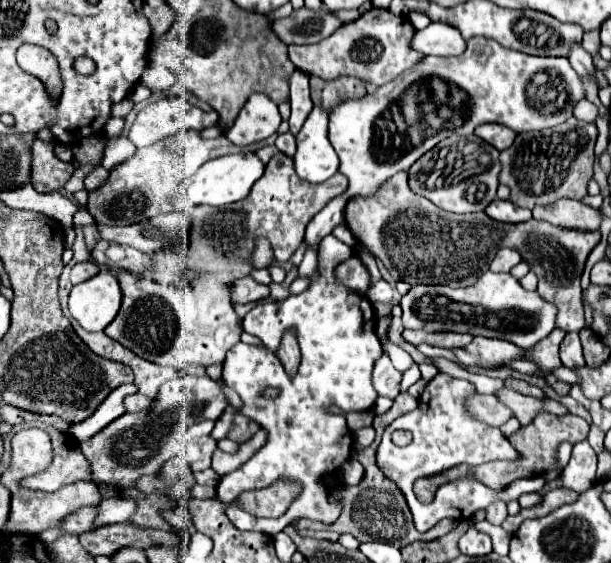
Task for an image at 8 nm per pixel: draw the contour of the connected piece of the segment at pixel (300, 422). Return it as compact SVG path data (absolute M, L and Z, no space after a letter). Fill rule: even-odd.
M333 235L323 237L321 241L321 255L319 255L319 267L315 271L315 275L311 277L311 287L299 295L291 295L285 301L277 301L277 303L259 303L255 305L243 319L243 329L255 337L259 337L263 341L261 347L253 347L253 345L245 345L245 343L237 343L225 357L223 361L223 377L221 381L231 387L233 391L239 393L243 407L241 413L247 415L249 419L257 421L263 429L267 429L267 443L239 469L227 473L221 477L219 485L217 485L217 497L221 503L233 503L243 491L251 491L251 489L263 489L273 485L279 479L291 479L297 481L301 485L299 495L293 499L293 503L289 505L287 513L277 517L277 519L265 519L265 517L255 517L249 515L243 509L225 509L227 517L231 519L231 523L237 529L249 529L249 531L261 531L265 535L277 535L279 531L283 531L291 521L295 519L315 519L315 521L323 521L323 523L334 523L341 513L341 505L339 503L329 503L327 497L331 493L327 477L337 473L339 467L349 459L351 453L351 445L353 445L353 435L347 429L345 423L345 415L349 411L367 411L373 407L377 393L371 385L371 371L375 361L381 355L381 343L375 335L375 311L373 305L369 303L369 299L365 295L355 295L353 291L337 285L335 277L333 277L333 269L345 261L347 257L353 255L353 249L349 245L345 245L343 241L339 241ZM295 329L297 333L297 341L301 347L301 365L299 371L289 377L283 369L283 363L277 357L277 347L281 345L283 333ZM269 387L279 387L279 395L273 399L267 399L263 395L265 389ZM329 405L337 405L341 409L339 415L331 415L327 413Z

